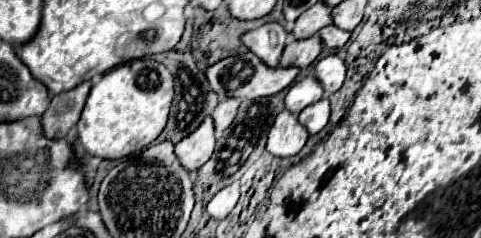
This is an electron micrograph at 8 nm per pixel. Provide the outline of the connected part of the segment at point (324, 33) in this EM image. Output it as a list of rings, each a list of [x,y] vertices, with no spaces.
[[[325,26],[319,30],[319,36],[323,40],[323,44],[327,48],[343,48],[351,36],[351,32],[345,32],[345,30],[339,30],[337,26]]]

